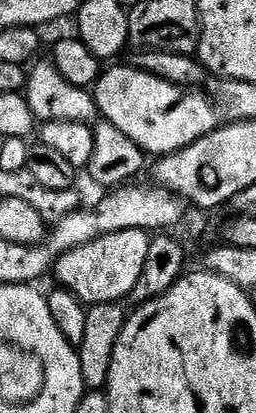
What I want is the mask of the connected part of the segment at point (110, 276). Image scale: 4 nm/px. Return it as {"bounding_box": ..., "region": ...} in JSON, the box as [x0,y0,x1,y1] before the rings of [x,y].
{"bounding_box":[52,229,151,307],"region":[[[129,229],[104,235],[59,257],[52,270],[52,277],[58,280],[55,282],[61,288],[76,295],[87,307],[125,302],[132,287],[136,287],[136,279],[140,279],[140,271],[144,271],[144,259],[148,259],[150,238],[151,234],[144,229]]]}

